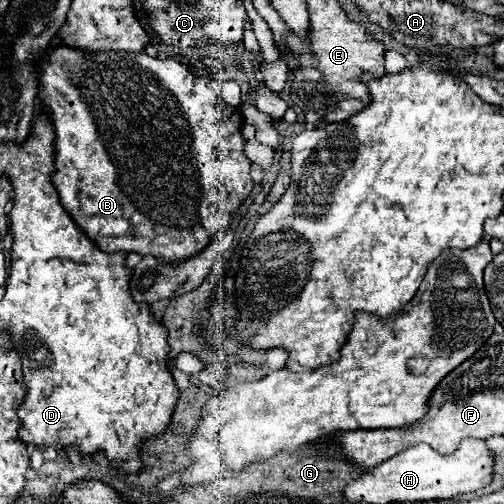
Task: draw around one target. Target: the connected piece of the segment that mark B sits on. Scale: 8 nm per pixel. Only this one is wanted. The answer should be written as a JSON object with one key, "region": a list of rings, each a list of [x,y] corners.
{"region":[[[60,43],[60,49],[46,49],[46,53],[36,61],[38,71],[38,97],[42,105],[46,107],[46,113],[50,115],[50,121],[54,125],[54,175],[52,183],[60,195],[62,207],[72,215],[74,223],[90,237],[98,247],[102,247],[104,253],[138,253],[138,255],[152,255],[160,259],[162,263],[182,263],[200,251],[206,249],[206,245],[212,241],[216,233],[220,233],[224,227],[230,225],[230,219],[234,213],[238,213],[238,207],[244,203],[244,199],[252,193],[254,181],[250,177],[250,159],[244,155],[246,139],[242,135],[242,113],[240,107],[230,107],[224,103],[224,99],[212,89],[212,79],[200,79],[194,77],[186,65],[174,61],[174,59],[156,59],[148,57],[146,53],[128,53],[128,51],[104,51],[104,53],[90,53],[80,51],[74,47],[66,47]]]}

